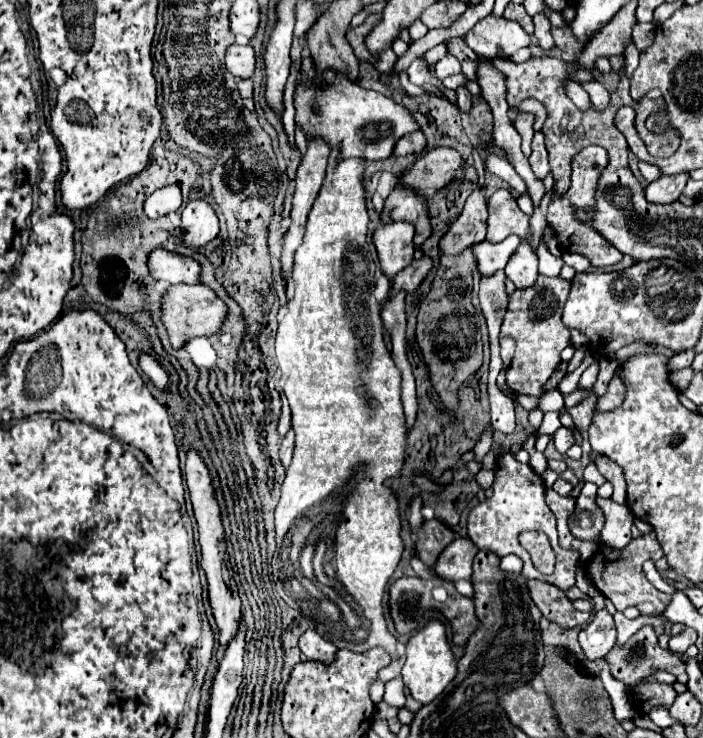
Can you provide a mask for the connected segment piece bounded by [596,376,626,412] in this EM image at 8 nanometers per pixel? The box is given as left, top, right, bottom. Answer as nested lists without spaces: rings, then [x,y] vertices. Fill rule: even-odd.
[[[614,376],[612,382],[610,382],[610,386],[608,386],[608,392],[602,398],[598,398],[596,410],[598,412],[610,412],[610,410],[618,408],[624,402],[624,394],[626,394],[624,382],[618,376]]]

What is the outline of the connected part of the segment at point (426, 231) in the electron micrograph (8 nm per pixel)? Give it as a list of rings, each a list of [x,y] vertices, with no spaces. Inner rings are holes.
[[[394,188],[390,196],[384,200],[384,210],[380,214],[380,222],[408,222],[414,226],[414,244],[420,246],[430,236],[430,218],[426,210],[426,202],[416,192]]]

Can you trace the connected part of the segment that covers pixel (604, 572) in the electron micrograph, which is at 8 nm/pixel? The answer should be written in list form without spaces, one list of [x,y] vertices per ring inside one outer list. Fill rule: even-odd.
[[[648,532],[648,534],[640,534],[638,538],[632,538],[628,546],[620,548],[620,550],[614,550],[606,544],[600,544],[598,550],[594,552],[594,556],[590,558],[586,570],[588,570],[588,576],[592,580],[592,584],[616,606],[616,610],[626,610],[628,606],[636,606],[640,610],[640,614],[654,614],[656,612],[662,612],[672,596],[670,594],[664,594],[660,590],[656,590],[644,576],[642,572],[642,564],[646,560],[656,560],[662,558],[662,548],[656,540],[656,534],[654,532]]]

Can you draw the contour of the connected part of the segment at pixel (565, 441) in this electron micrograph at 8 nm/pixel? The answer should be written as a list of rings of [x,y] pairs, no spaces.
[[[558,428],[554,434],[554,448],[560,454],[566,454],[566,450],[574,444],[574,434],[568,432],[568,428]]]

